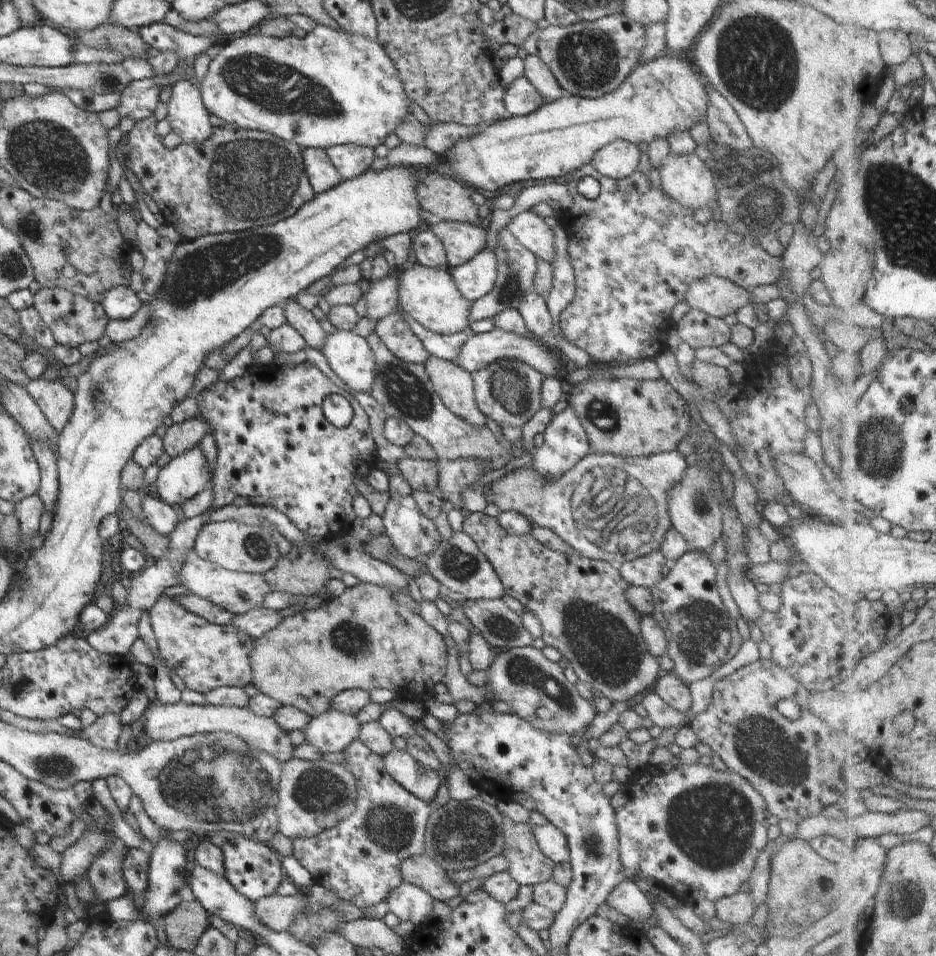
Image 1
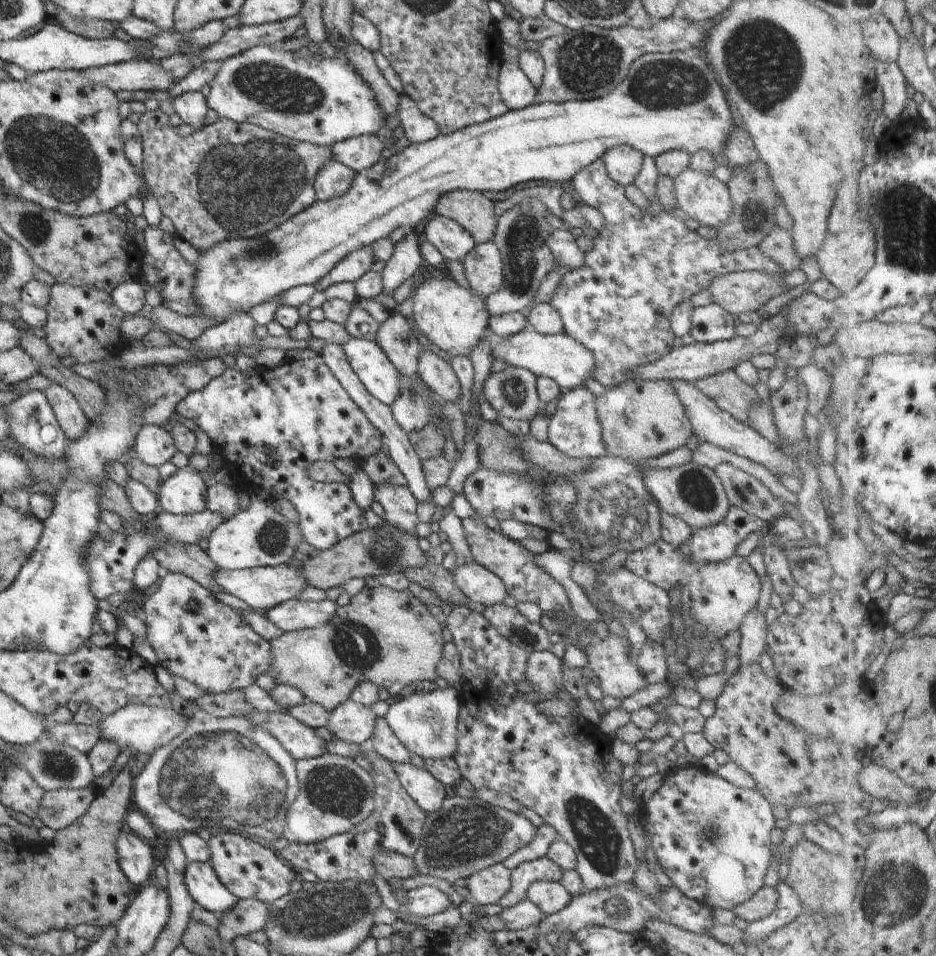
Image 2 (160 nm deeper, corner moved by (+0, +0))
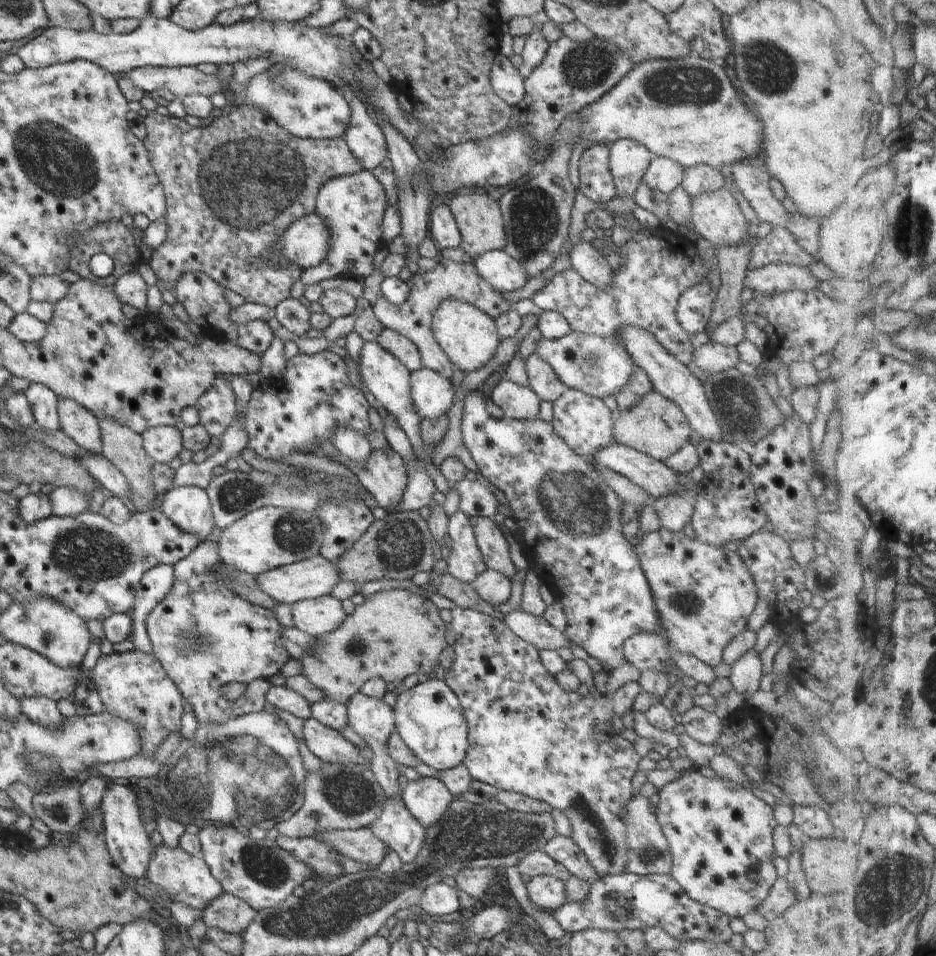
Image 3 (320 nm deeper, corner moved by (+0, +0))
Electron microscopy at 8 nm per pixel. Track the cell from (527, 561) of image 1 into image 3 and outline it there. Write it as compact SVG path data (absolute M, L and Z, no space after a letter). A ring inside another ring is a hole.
M485 516L469 517L470 526L483 559L488 569L501 572L511 582L516 577L523 577L525 572L517 573L508 552L509 544L500 527Z

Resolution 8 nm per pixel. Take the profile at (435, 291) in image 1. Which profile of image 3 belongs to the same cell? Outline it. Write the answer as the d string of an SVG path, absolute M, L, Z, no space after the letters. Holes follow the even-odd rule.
M446 299L439 303L434 311L431 327L436 342L448 355L454 368L467 374L486 366L494 358L496 347L502 340L495 320L475 305L462 300Z

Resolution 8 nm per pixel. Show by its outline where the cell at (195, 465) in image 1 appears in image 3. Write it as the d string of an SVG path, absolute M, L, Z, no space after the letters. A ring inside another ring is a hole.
M172 487L159 497L158 508L182 532L208 541L215 522L207 492L200 487Z

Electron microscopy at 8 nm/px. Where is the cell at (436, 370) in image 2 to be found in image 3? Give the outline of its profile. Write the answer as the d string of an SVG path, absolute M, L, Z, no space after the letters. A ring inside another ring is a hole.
M442 256L437 257L438 264L434 269L426 272L417 272L408 280L410 292L406 302L402 304L392 304L384 295L378 298L373 306L374 316L383 324L384 328L392 329L399 335L405 335L417 347L424 367L439 372L447 379L452 378L455 368L448 355L436 342L432 330L432 319L434 311L439 307L439 303L446 299L466 301L476 308L485 312L496 320L505 312L513 308L513 303L508 302L502 297L502 293L496 290L474 266L474 263L457 263Z

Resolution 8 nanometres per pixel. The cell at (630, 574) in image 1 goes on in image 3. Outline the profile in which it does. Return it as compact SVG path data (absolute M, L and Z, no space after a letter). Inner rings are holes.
M666 527L645 533L635 551L652 591L659 615L659 631L642 631L628 637L622 645L625 659L638 668L639 672L653 670L668 674L676 666L677 653L699 658L704 664L721 666L724 647L747 628L748 617L756 608L757 588L755 580L738 553L725 547L712 546L700 539L692 539L682 531L672 532Z

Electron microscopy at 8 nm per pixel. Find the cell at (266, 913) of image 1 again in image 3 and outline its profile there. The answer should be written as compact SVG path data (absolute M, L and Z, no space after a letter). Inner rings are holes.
M222 893L202 910L203 921L207 927L216 927L237 935L251 926L256 913L244 900L230 893Z

